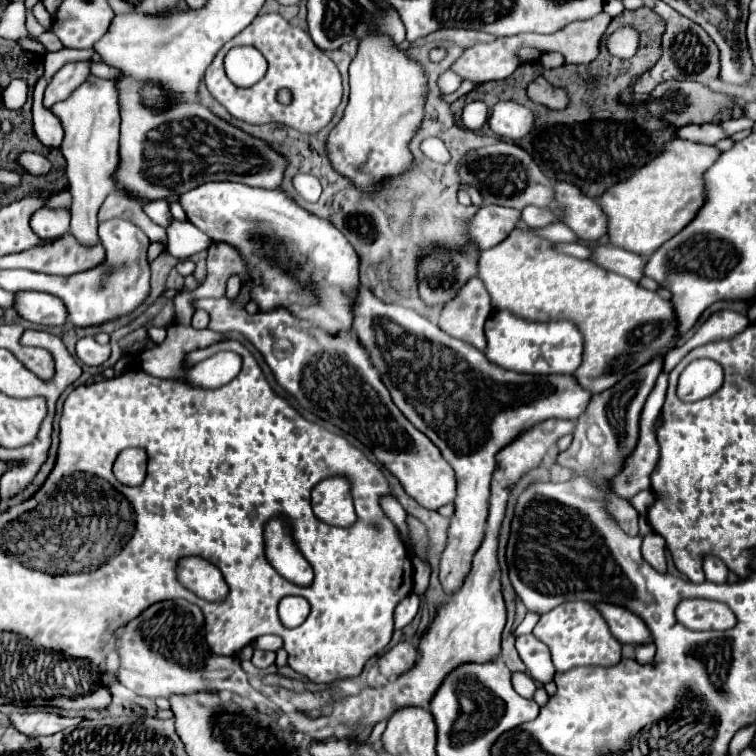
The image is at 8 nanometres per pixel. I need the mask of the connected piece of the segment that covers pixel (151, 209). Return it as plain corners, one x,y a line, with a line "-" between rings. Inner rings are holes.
162,199
162,201
154,201
154,203
146,203
146,205
144,205
144,211
146,211
146,215
148,215
154,223
158,223
158,225
162,225
162,227
168,227
168,223
172,221
168,203
166,203
164,199

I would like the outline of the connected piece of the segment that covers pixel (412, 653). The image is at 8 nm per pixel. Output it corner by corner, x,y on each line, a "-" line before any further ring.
398,643
378,659
378,669
384,677
392,679
410,671
410,667
414,667
416,663
416,657
418,657
418,651
410,643

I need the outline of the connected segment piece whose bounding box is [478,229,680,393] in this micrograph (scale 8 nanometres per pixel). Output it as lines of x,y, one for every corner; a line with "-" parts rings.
514,229
506,241
498,243
492,249
482,251
478,277
484,281
488,293
492,295
492,309
504,307
532,321
570,319
580,327
580,331
584,333
586,347
584,347
584,361
576,369
574,377
582,387
586,387
592,393
606,391
630,371
634,373
638,371
638,367
650,363
652,359
664,357
676,345
676,339
678,339
680,323
672,301
662,299
656,291
648,291
640,287
632,279
626,279
614,271
596,267
596,263
592,261
582,261
572,255
556,251
548,239
536,235
534,231

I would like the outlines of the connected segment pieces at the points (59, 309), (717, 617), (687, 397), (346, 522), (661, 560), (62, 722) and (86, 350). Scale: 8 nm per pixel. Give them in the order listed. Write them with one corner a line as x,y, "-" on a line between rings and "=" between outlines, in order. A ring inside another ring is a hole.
16,291
14,293
14,309
16,313
38,325
62,325
66,321
66,307
64,303
48,293
34,293
34,291
=
684,599
676,617
690,629
730,629
736,623
734,613
724,605
708,599
=
710,359
692,361
678,379
678,397
682,401
700,401
710,397
710,383
716,383
716,391
724,383
722,367
=
330,477
318,483
312,491
312,509
324,523
350,527
356,521
350,481
344,477
=
651,532
643,539
641,554
644,561
654,567
658,573
666,573
666,557
664,557
664,539
660,535
=
48,711
10,715
10,723
14,723
14,727
18,731
22,731
22,735
30,735
30,737
54,735
58,731
74,727
78,721
80,721
78,717
76,719
66,719
66,717
58,717
56,713
48,713
=
82,337
76,343
76,355
86,365
102,365
110,357
110,345
100,345
94,337

